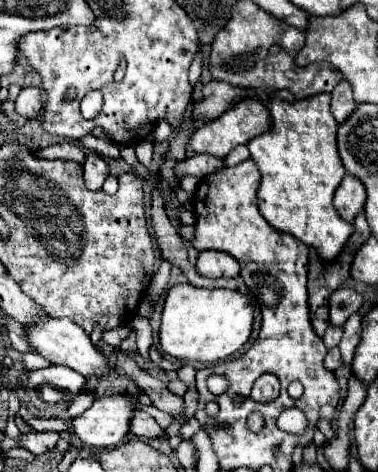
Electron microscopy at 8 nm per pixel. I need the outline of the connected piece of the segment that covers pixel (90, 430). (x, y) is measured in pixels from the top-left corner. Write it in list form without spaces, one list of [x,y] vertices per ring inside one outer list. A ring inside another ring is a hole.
[[[124,396],[96,398],[82,416],[72,418],[74,436],[88,448],[114,448],[128,434],[132,410]]]

